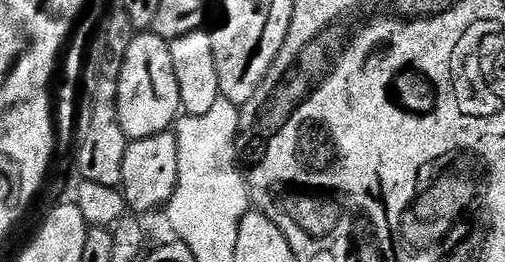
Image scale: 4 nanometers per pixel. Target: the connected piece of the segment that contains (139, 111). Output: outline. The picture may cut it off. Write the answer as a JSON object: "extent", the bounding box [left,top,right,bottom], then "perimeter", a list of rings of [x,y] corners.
{"extent":[117,31,180,142],"perimeter":[[[153,31],[136,32],[129,43],[129,51],[125,51],[125,63],[121,63],[121,79],[117,87],[117,115],[121,131],[125,131],[128,142],[149,139],[158,133],[168,132],[180,113],[170,44]]]}

